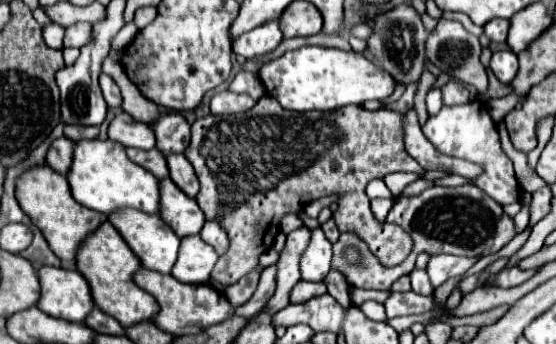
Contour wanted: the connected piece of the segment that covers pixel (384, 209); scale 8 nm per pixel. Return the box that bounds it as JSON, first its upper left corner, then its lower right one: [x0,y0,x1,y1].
[372,198,392,222]

